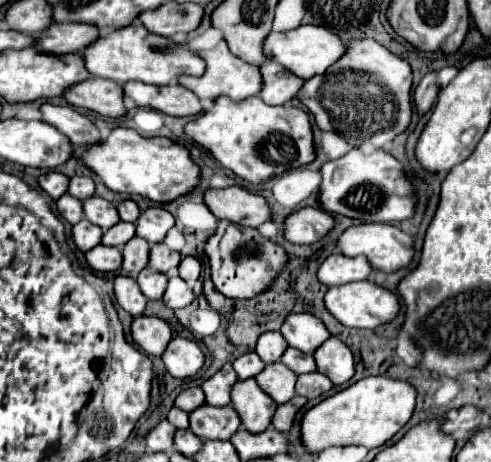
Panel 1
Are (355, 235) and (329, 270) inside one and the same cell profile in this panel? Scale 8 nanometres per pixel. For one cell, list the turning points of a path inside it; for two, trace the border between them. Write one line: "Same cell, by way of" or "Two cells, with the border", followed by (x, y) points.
Two cells, with the border (337, 252), (350, 258), (355, 258), (356, 256), (366, 257), (374, 271)

